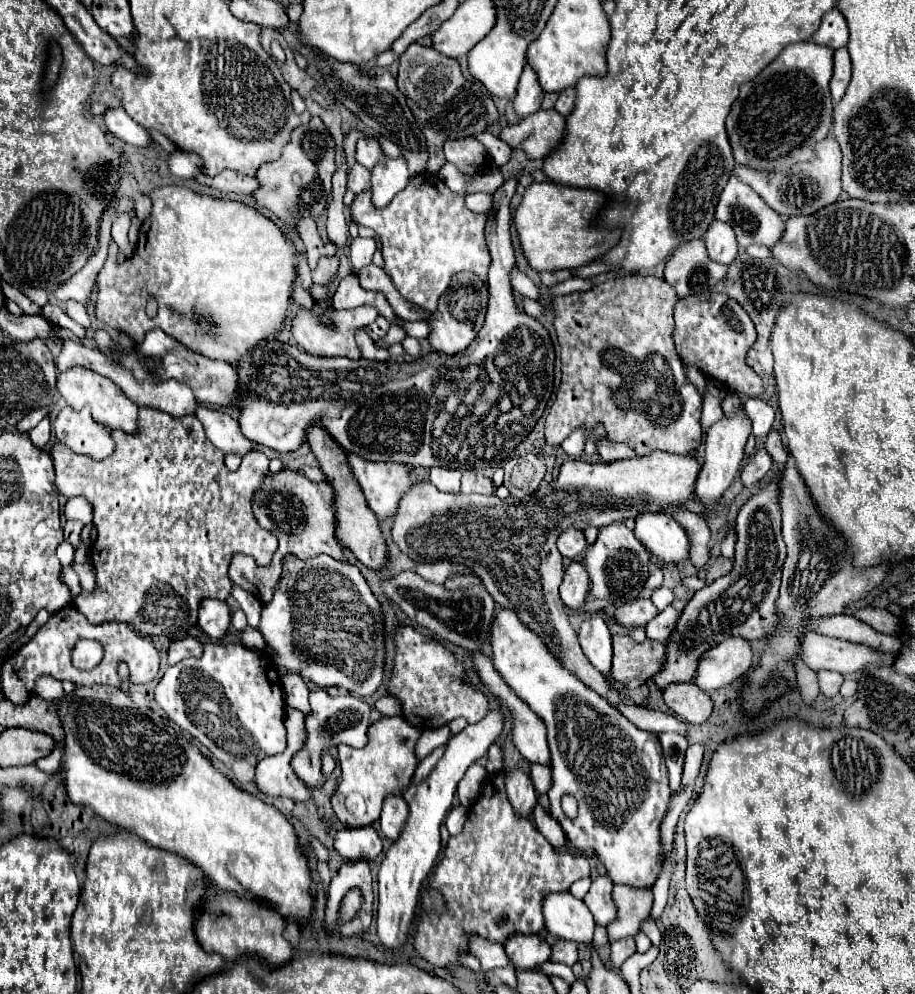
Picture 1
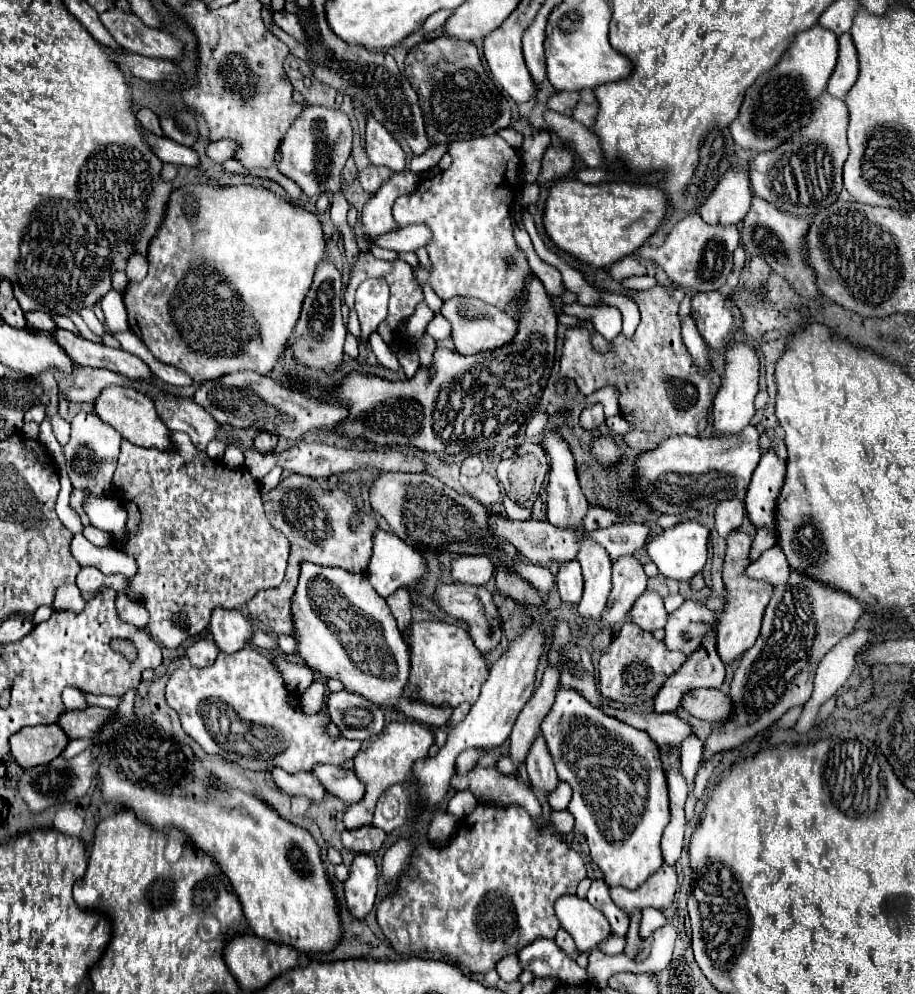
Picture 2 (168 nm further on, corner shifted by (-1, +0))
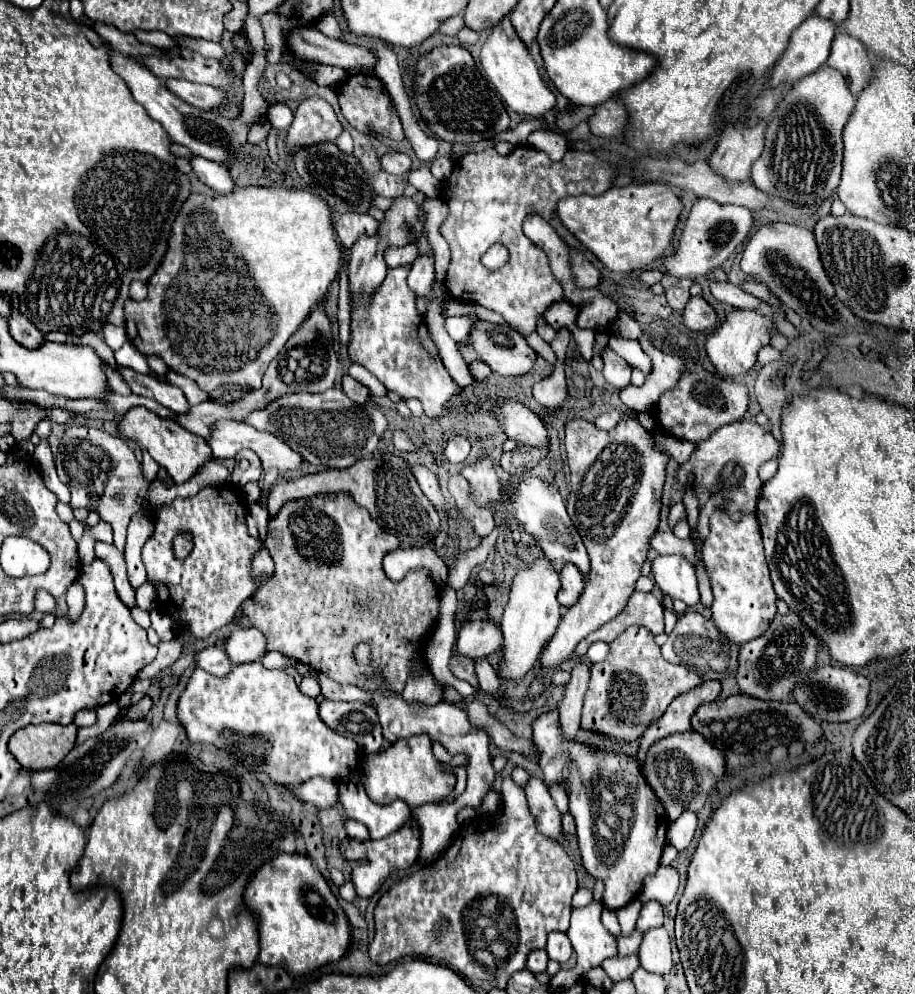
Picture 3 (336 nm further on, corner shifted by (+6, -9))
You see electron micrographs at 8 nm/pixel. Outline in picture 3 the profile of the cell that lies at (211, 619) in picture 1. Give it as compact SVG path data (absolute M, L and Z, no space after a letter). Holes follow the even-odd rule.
M237 628L227 638L225 650L233 664L255 662L267 652L267 640L257 628Z

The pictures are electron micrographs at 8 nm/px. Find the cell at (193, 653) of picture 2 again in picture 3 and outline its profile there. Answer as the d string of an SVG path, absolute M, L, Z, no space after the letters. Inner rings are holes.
M211 646L211 648L203 648L197 654L197 666L213 676L227 676L227 672L231 672L233 668L233 662L227 658L223 648Z

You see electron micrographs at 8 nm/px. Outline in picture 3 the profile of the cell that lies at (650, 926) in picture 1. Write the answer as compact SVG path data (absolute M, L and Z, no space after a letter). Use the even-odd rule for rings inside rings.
M663 926L651 928L643 934L643 942L639 948L639 960L647 972L669 974L669 970L673 966L671 942L669 942L669 934Z

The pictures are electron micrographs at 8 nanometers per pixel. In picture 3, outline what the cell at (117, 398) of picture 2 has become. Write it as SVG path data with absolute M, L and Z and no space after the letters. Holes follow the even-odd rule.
M139 406L131 408L125 414L125 418L119 422L119 430L121 430L123 436L137 442L137 446L147 448L149 454L153 456L153 460L169 472L169 476L173 478L175 484L187 482L189 478L193 478L197 474L197 470L203 464L213 460L211 448L203 438L199 438L199 436L195 436L191 432L185 432L185 428L181 428L179 424L175 424L171 420L163 420L157 414L149 412L147 408L139 408Z

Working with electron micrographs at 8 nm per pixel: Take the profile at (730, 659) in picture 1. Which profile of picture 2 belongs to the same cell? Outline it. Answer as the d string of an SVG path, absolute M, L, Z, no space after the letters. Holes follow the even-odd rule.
M732 531L726 539L726 561L724 561L724 585L726 585L726 605L720 613L718 623L718 643L716 651L722 663L732 663L738 657L742 657L756 641L760 633L760 621L764 615L764 609L772 597L772 585L766 581L754 581L744 577L744 569L748 567L748 551L750 551L752 539L746 533Z

